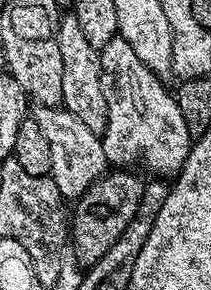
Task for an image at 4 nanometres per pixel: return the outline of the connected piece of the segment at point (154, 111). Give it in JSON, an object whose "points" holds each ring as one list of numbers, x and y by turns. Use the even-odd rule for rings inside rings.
{"points":[[116,35,101,50,101,91,105,91,107,129,102,133,103,150,108,162,115,167,129,167,134,161,143,161,151,173,174,178,183,170,193,139,185,127,178,100,158,85,156,76,133,55,125,39]]}

